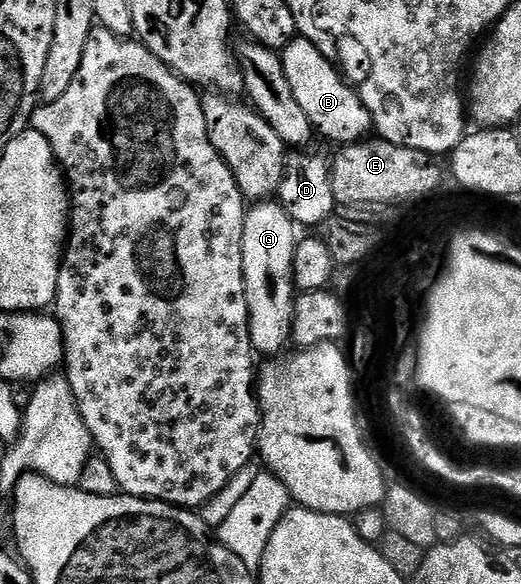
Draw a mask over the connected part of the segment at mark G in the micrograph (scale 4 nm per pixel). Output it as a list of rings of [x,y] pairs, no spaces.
[[[276,200],[254,204],[245,214],[243,227],[243,279],[249,308],[249,338],[258,354],[277,355],[291,341],[292,309],[295,300],[293,256],[299,240],[287,211]]]

